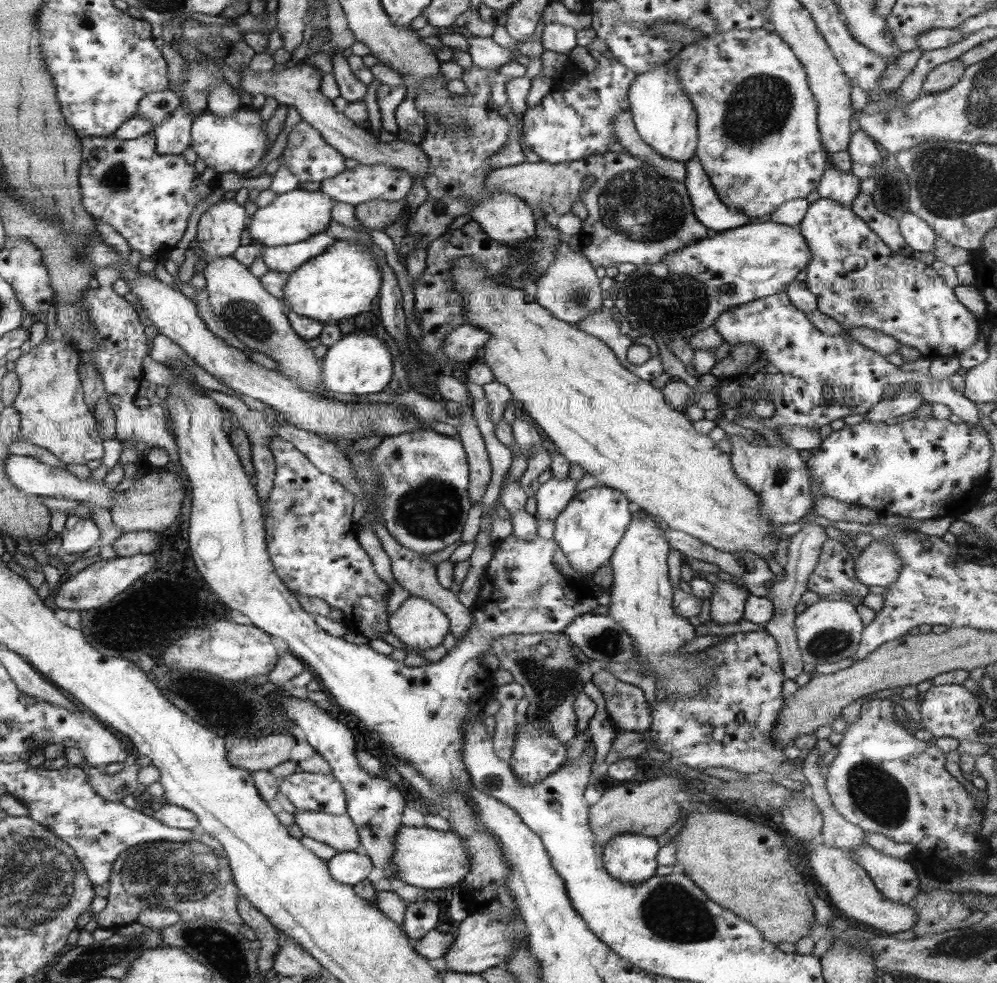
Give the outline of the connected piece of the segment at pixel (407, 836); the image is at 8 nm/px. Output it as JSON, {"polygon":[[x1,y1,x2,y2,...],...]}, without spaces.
{"polygon":[[402,825,397,830,394,855,394,874,399,880,422,890,454,888,464,881,470,871,468,849,460,837,450,831,437,830,427,826]]}

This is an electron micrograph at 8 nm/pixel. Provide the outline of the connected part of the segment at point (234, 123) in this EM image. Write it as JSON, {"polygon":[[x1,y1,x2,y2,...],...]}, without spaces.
{"polygon":[[253,106,240,108,227,117,207,111,197,116,191,126,191,146,208,166,210,176,217,177,224,172,242,174,256,167,267,154,270,142,266,127,263,125,260,111]]}

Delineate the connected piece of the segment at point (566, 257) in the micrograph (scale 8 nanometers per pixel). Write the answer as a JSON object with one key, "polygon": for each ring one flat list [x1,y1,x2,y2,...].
{"polygon":[[564,240,557,246,557,258,537,280,536,285,537,303,554,318,573,325,603,307,602,288,595,267,579,250,572,250]]}

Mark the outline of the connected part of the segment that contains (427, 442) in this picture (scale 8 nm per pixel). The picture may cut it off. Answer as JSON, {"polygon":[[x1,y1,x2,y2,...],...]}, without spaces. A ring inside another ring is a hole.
{"polygon":[[432,429,408,431,398,436,384,438,380,445,372,450,373,469,379,474,381,498,376,505,388,532,416,554,432,554,461,539,467,520,470,502,468,487,469,464,462,442,458,438,446,436]]}

